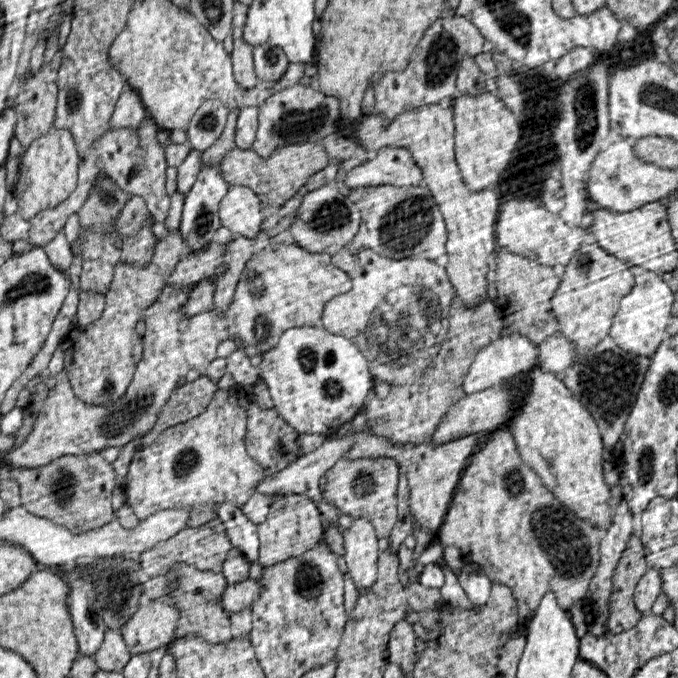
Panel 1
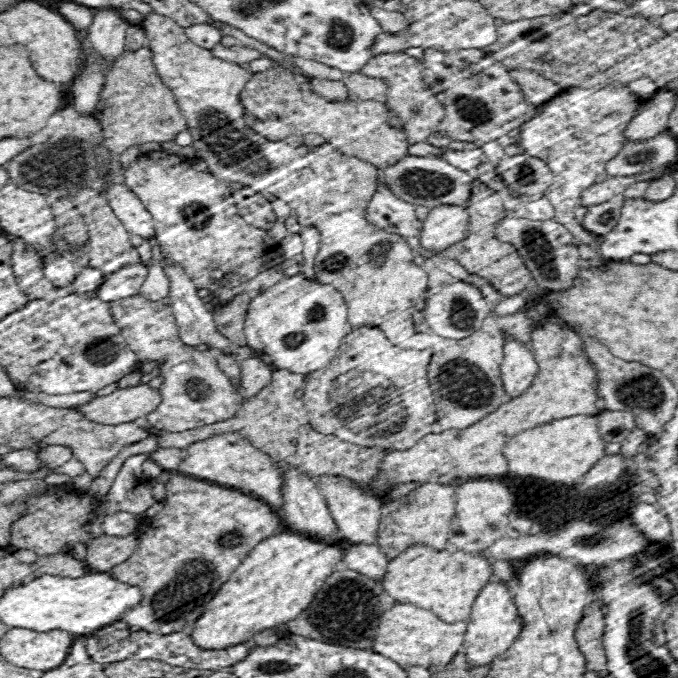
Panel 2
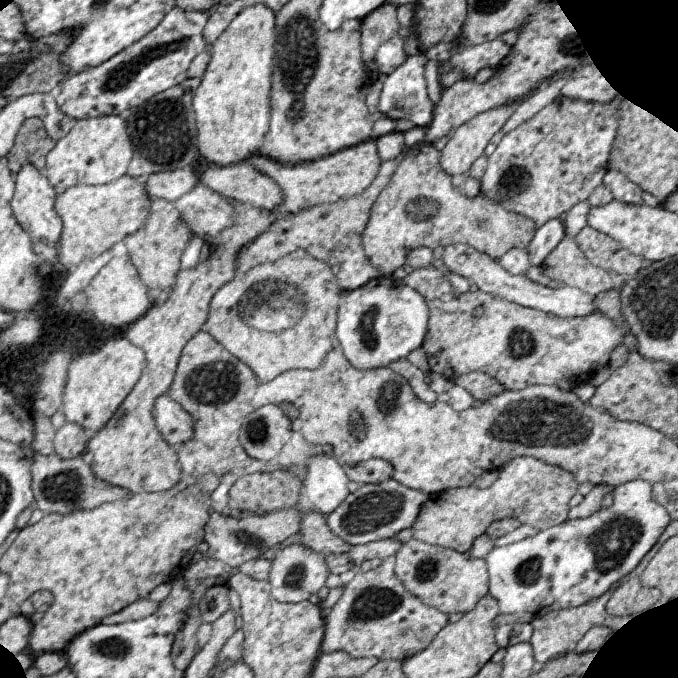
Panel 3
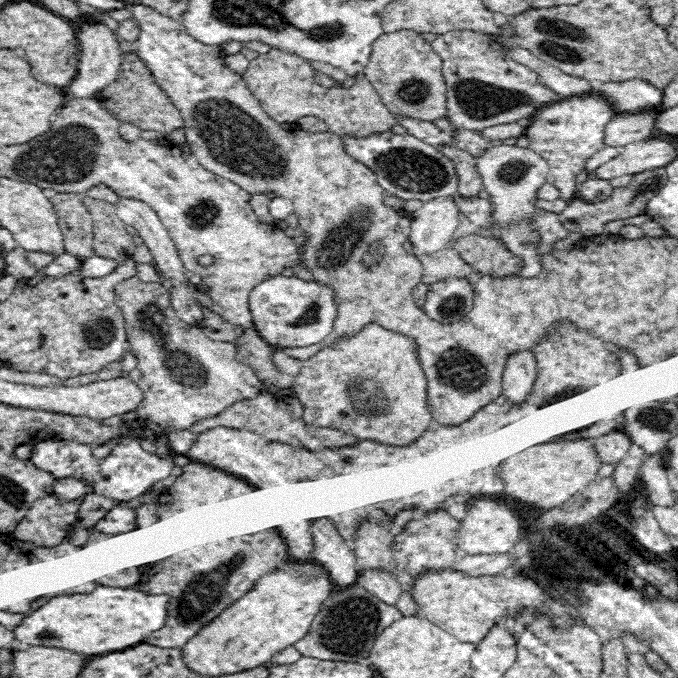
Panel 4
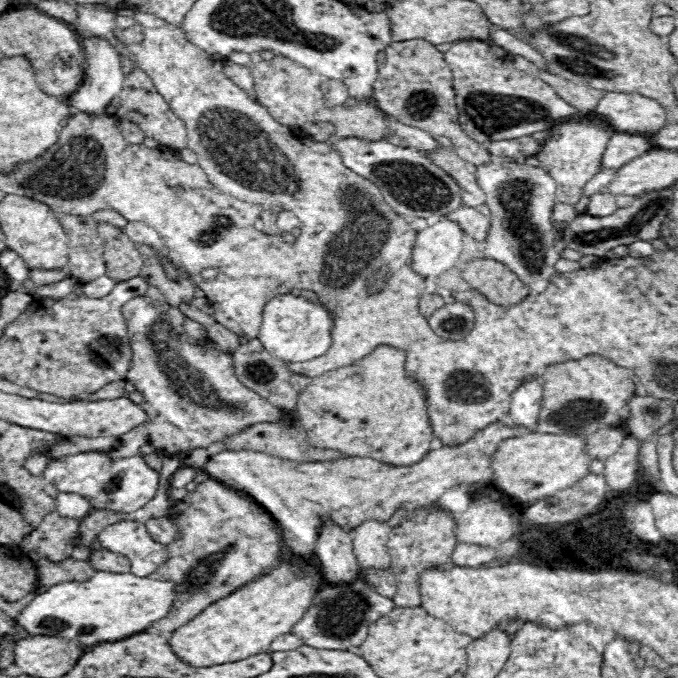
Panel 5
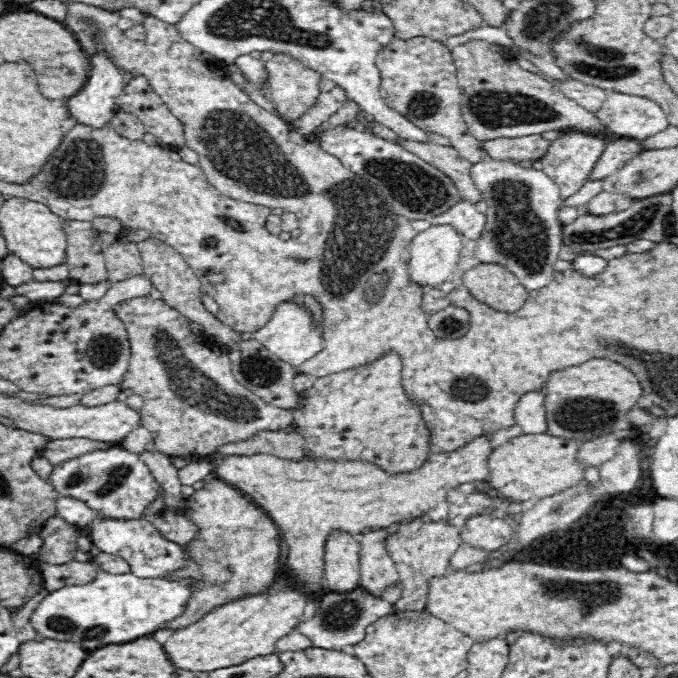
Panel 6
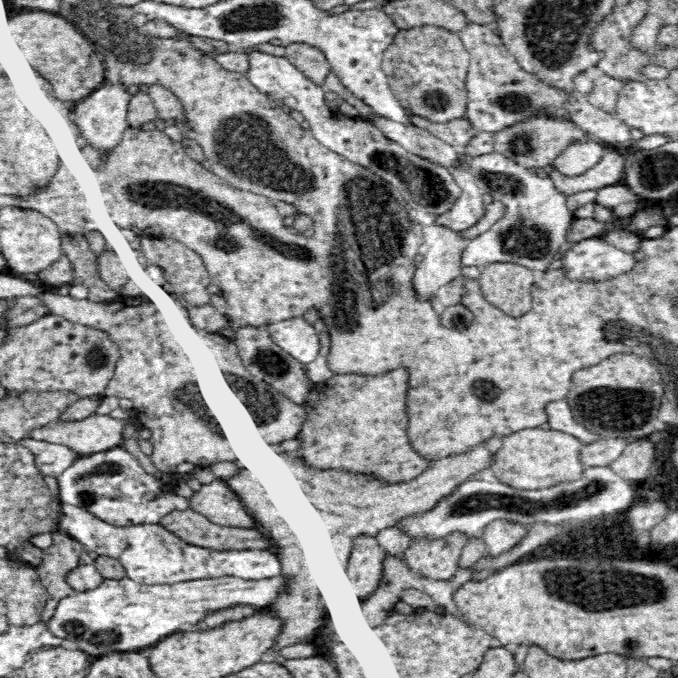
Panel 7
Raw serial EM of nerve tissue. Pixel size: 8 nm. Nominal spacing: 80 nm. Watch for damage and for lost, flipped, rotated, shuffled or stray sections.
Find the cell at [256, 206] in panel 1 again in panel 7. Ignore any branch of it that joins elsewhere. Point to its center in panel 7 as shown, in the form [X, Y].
[442, 264]

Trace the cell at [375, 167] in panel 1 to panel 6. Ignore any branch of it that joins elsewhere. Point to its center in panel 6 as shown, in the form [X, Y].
[531, 415]

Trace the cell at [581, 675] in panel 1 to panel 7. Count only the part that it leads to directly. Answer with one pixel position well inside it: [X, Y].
[61, 671]

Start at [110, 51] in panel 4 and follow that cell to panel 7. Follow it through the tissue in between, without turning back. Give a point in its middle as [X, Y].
[101, 117]

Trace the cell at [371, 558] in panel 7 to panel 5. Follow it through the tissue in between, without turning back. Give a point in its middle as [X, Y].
[245, 624]

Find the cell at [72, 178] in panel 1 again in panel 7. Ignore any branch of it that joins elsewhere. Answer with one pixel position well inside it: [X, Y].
[424, 11]

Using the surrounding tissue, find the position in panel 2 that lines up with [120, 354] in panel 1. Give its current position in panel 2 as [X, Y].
[285, 126]

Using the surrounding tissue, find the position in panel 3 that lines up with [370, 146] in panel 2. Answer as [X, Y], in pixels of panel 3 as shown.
[437, 508]

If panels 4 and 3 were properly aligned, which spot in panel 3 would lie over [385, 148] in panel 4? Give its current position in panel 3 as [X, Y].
[411, 508]

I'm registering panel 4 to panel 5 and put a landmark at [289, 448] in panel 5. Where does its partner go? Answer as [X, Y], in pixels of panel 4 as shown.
[283, 431]

